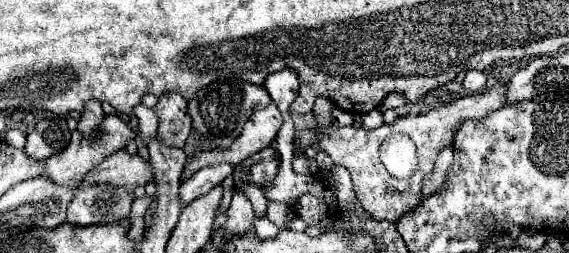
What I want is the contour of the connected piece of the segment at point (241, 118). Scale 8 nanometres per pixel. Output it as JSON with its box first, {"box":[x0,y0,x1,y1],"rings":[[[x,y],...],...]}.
{"box":[188,79,270,149],"rings":[[[218,79],[208,87],[200,89],[194,99],[188,101],[188,113],[192,117],[194,133],[202,139],[212,141],[218,149],[228,149],[234,139],[240,135],[244,123],[256,109],[264,109],[270,103],[270,95],[262,85],[252,85],[246,81],[232,81],[232,79]]]}

